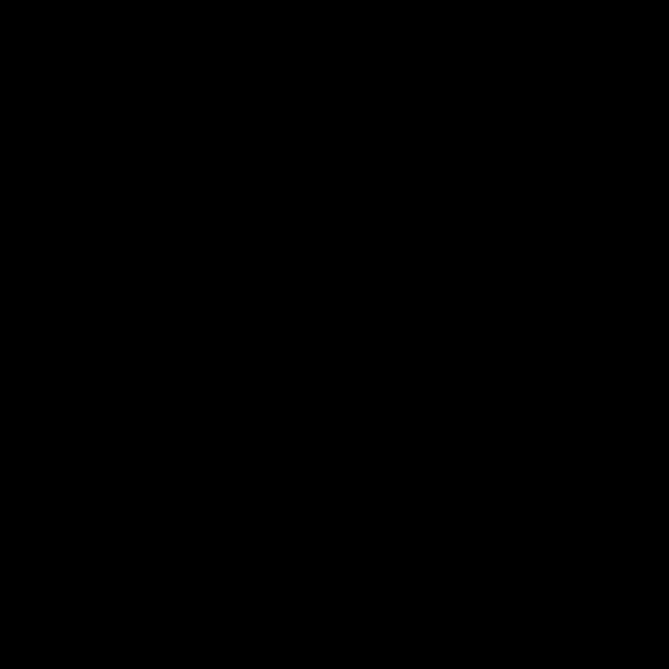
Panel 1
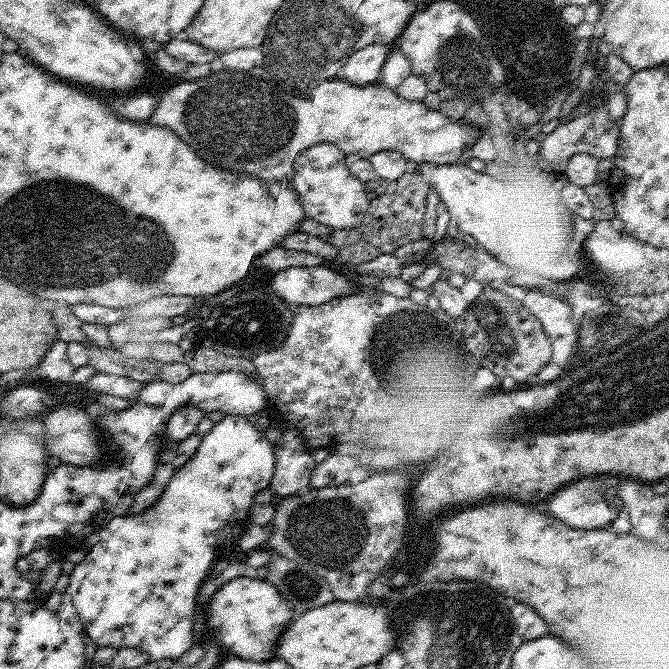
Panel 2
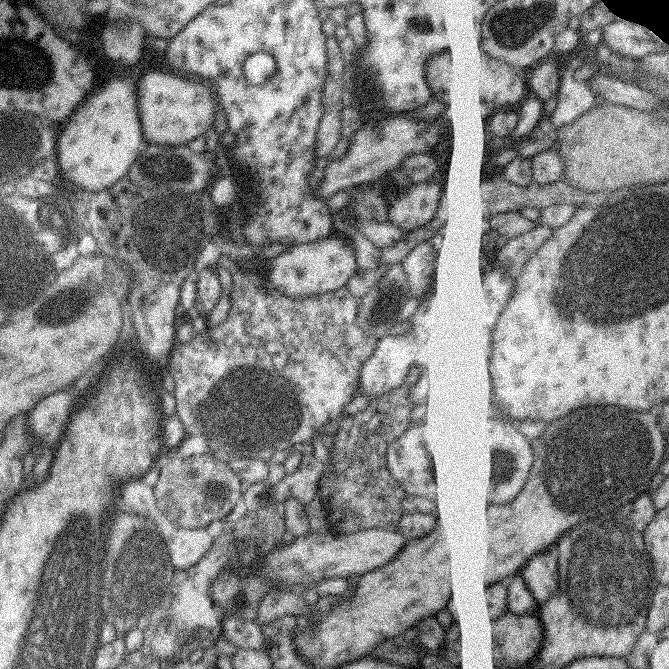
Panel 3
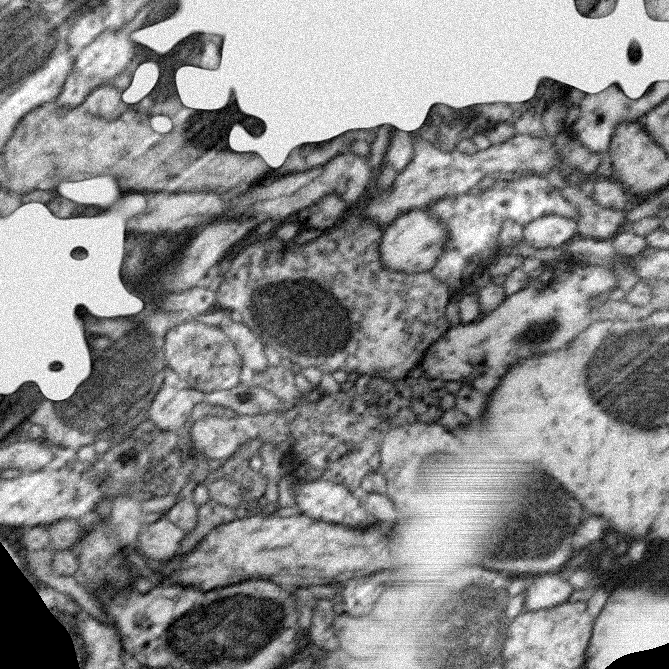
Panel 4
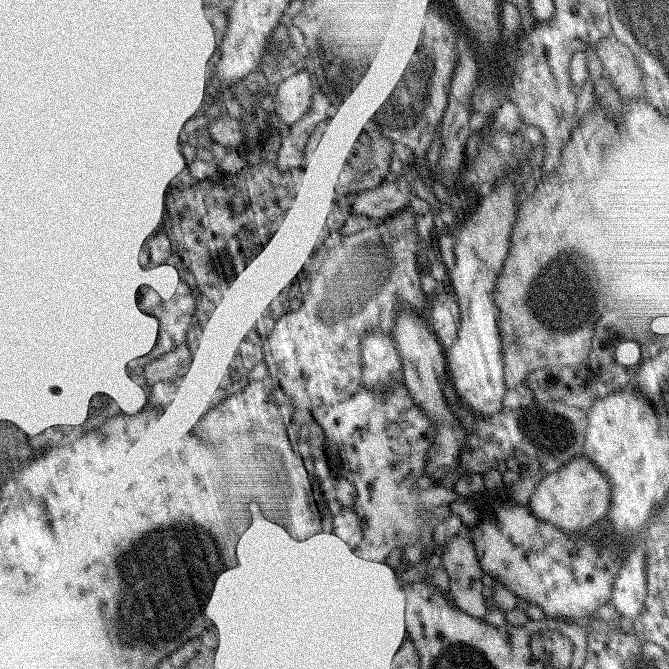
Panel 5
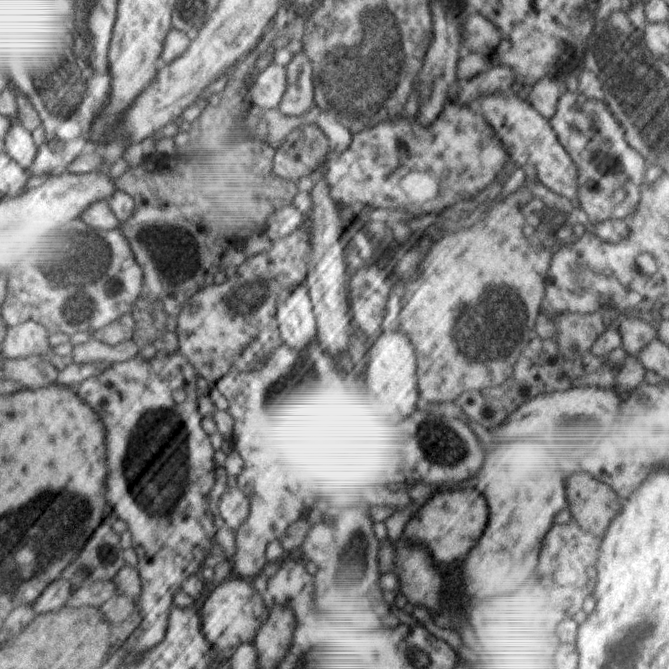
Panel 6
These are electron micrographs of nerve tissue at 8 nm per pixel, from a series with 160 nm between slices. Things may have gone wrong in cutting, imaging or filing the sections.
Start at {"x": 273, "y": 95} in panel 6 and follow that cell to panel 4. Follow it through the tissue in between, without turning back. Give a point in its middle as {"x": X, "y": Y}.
{"x": 170, "y": 408}

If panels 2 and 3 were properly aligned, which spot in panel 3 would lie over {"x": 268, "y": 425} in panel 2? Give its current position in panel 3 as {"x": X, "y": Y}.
{"x": 280, "y": 254}

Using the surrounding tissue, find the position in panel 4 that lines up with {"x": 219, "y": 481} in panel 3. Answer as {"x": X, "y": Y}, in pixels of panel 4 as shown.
{"x": 229, "y": 356}

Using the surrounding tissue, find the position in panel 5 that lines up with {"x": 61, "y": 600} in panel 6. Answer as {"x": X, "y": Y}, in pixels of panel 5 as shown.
{"x": 187, "y": 649}

